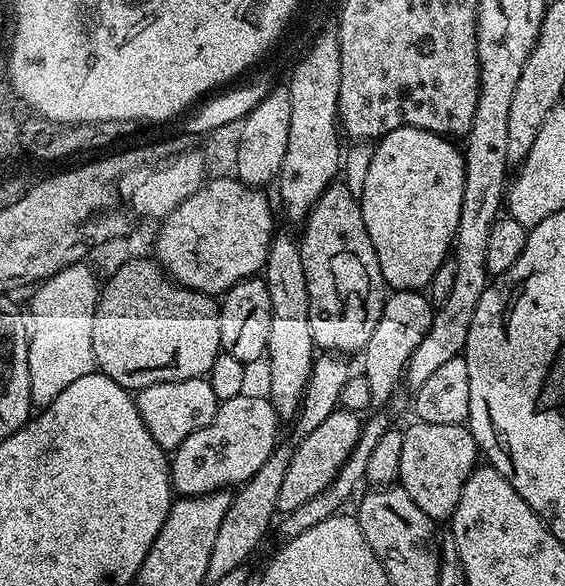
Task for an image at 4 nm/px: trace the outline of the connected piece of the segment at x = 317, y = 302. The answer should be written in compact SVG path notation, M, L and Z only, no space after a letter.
M330 186L317 198L302 227L299 249L309 290L307 321L316 349L327 354L362 353L369 334L377 330L389 289L383 282L369 230L365 230L359 201L344 186Z

